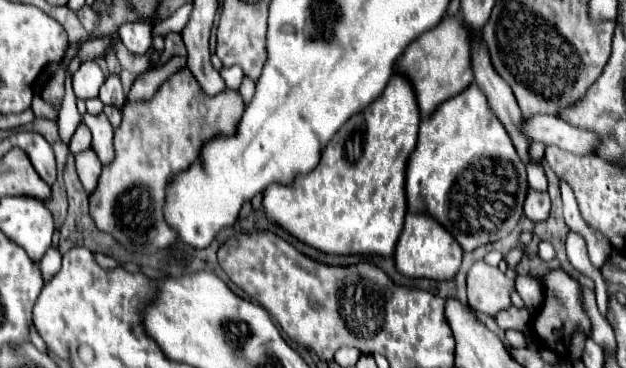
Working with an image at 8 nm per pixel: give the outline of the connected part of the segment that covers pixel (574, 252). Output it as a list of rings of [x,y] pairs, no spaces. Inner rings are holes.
[[[570,232],[568,234],[568,240],[566,240],[566,254],[568,254],[568,260],[570,264],[580,272],[580,274],[586,274],[594,280],[596,288],[596,300],[598,300],[598,310],[606,316],[606,304],[608,304],[608,296],[606,296],[606,286],[604,286],[604,278],[602,274],[592,266],[592,262],[588,260],[588,252],[586,252],[586,244],[584,244],[584,238],[576,232]]]

